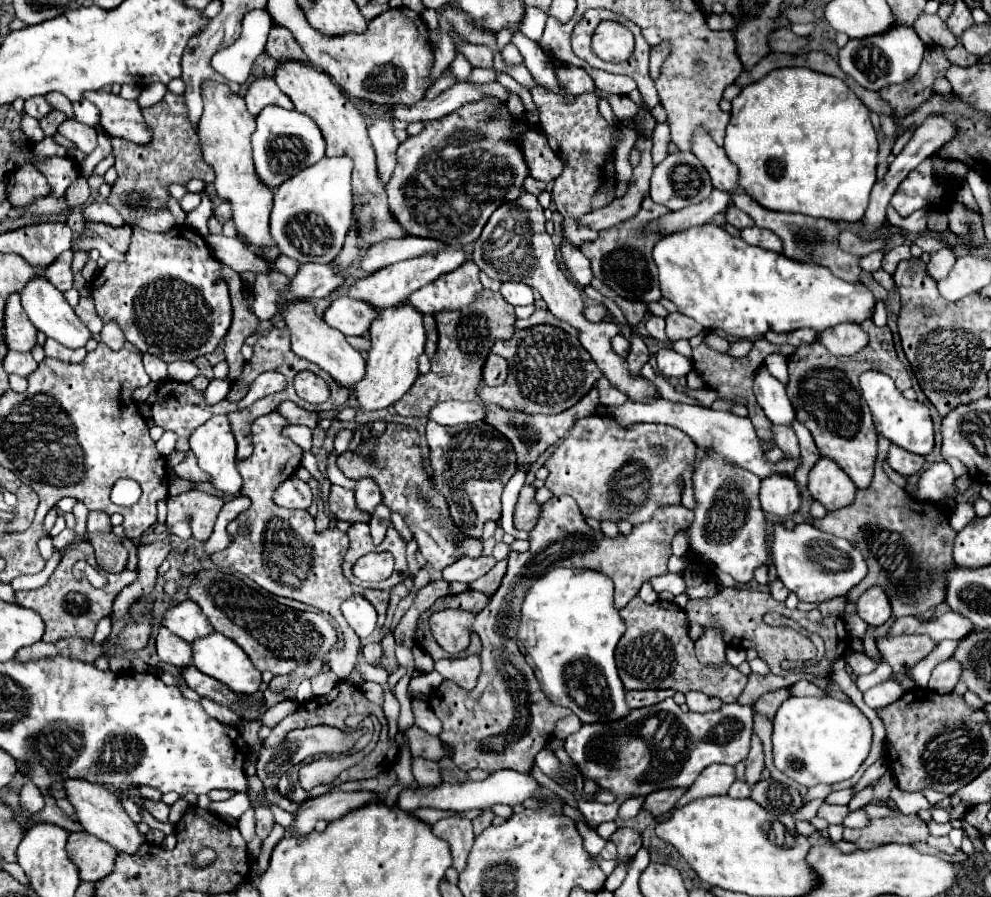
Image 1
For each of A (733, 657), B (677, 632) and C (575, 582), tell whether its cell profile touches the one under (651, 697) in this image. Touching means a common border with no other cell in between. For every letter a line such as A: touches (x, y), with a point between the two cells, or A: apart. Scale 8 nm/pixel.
A: apart
B: touches (651, 688)
C: touches (625, 701)

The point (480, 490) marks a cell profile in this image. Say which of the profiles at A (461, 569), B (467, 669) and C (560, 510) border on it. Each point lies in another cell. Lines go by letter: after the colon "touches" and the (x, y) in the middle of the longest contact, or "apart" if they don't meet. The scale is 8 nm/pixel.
A: apart
B: apart
C: apart

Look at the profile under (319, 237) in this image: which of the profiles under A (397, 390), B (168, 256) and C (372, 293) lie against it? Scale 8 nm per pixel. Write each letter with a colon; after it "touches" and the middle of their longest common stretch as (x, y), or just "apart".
A: apart
B: apart
C: apart

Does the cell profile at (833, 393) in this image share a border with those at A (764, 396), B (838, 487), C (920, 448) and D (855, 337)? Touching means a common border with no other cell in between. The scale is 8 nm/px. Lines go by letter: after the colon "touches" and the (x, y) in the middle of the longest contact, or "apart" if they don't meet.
A: touches (790, 401)
B: touches (841, 468)
C: touches (865, 399)
D: touches (850, 354)

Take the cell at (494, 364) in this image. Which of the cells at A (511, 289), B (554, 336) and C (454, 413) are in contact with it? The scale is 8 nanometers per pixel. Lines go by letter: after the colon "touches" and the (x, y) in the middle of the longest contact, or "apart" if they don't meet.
A: apart
B: touches (508, 370)
C: apart

